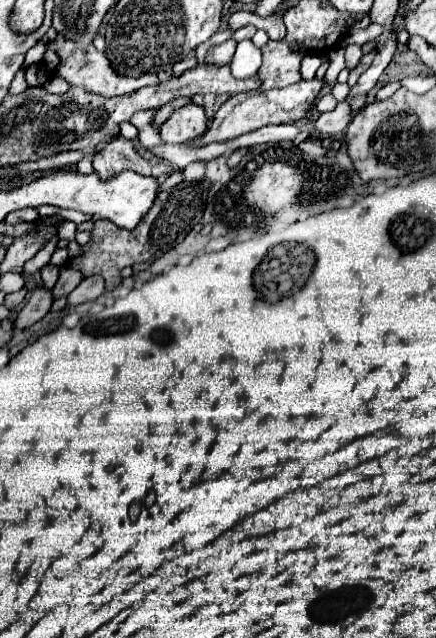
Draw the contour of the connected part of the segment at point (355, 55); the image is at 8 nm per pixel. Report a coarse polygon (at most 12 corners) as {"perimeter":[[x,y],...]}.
{"perimeter":[[347,45],[345,65],[353,69],[361,59],[359,45]]}

